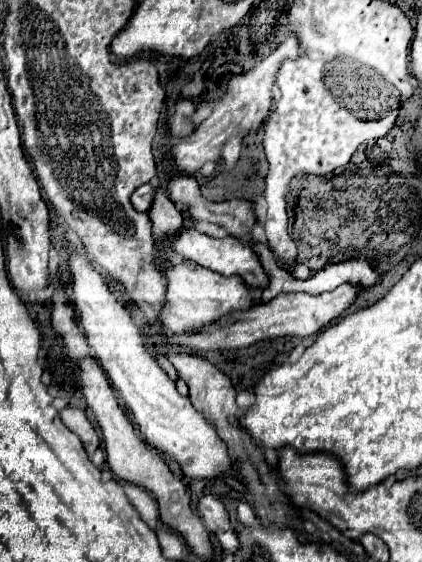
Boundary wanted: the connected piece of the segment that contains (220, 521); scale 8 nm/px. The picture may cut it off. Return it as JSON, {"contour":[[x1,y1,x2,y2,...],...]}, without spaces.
{"contour":[[211,494,201,496,197,510,199,510,199,514,205,522,205,528,211,532,212,536,217,534,219,530,229,530,231,528,229,514,225,512,219,498,215,498]]}

